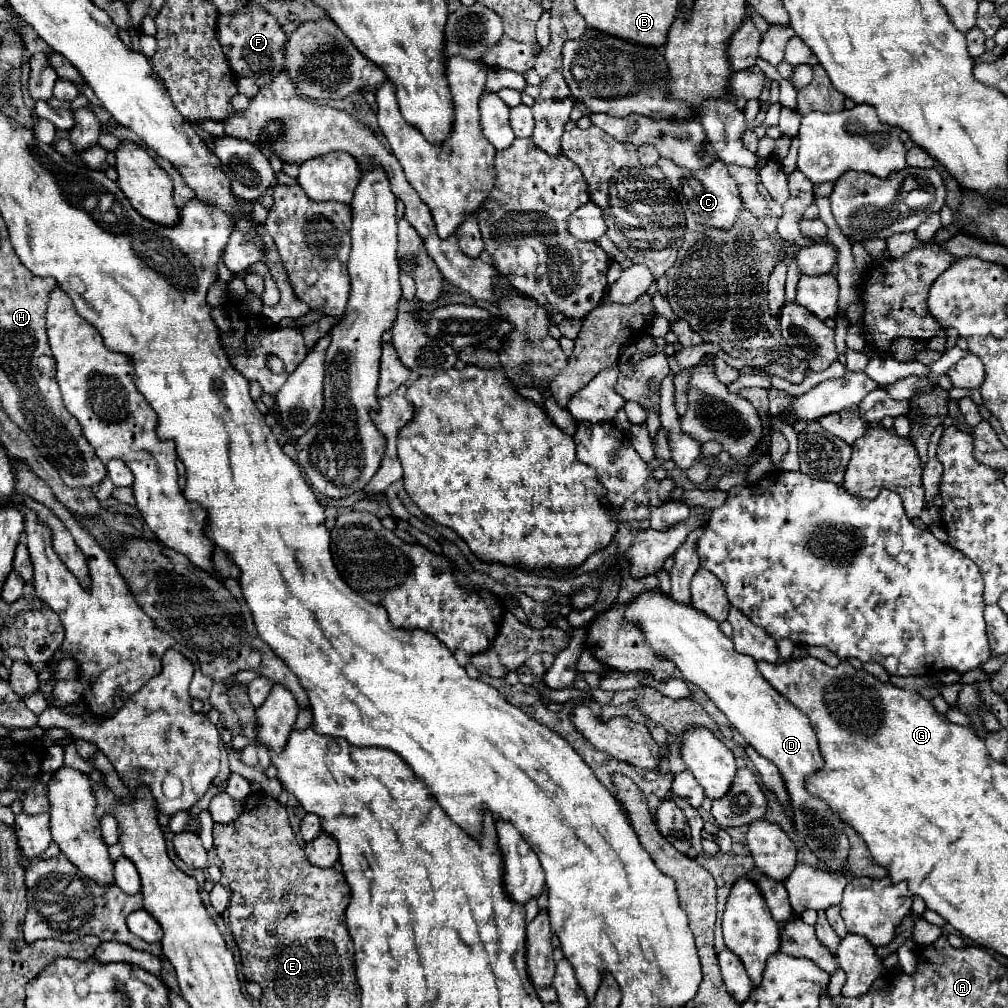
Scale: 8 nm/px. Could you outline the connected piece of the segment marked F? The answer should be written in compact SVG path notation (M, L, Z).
M250 3L248 7L240 9L236 15L220 15L216 31L218 31L218 41L222 43L224 55L230 63L230 69L238 77L250 77L256 81L258 87L264 87L266 83L270 83L274 75L282 71L284 55L280 51L286 43L286 35L278 19L272 13L268 13L262 5Z

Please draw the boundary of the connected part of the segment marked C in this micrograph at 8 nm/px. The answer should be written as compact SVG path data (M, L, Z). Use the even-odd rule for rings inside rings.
M658 159L658 167L666 175L666 179L670 179L674 191L678 193L678 201L682 203L686 215L686 225L692 231L698 231L702 227L730 231L734 227L744 205L738 191L738 183L728 175L728 169L722 161L712 163L710 167L706 167L706 171L686 171L684 167L674 165L670 159Z

